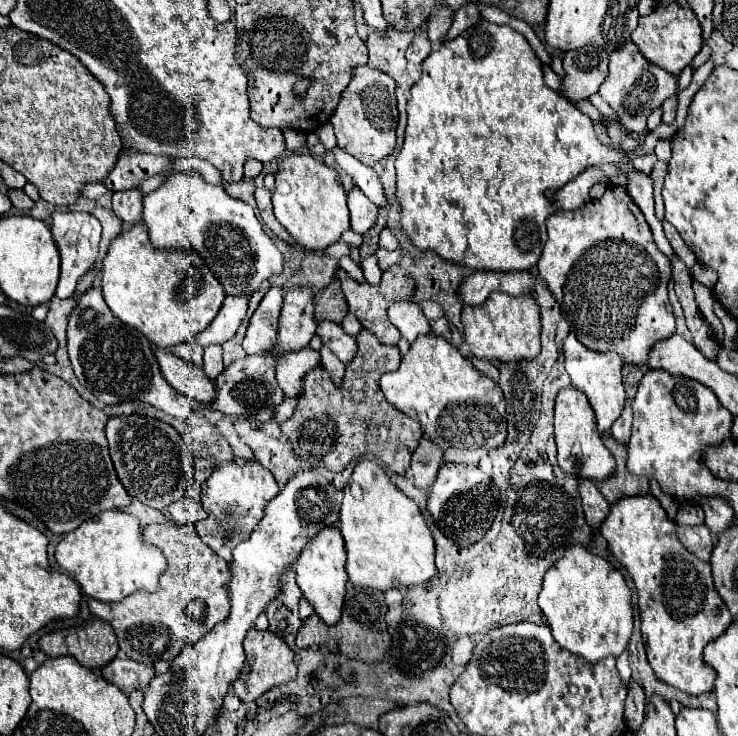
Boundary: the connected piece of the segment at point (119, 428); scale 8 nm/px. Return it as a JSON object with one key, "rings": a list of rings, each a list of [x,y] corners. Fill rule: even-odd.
{"rings":[[[145,415],[109,417],[105,425],[109,453],[119,475],[119,481],[131,495],[153,509],[167,509],[167,503],[183,497],[193,479],[193,455],[185,439],[167,423]]]}

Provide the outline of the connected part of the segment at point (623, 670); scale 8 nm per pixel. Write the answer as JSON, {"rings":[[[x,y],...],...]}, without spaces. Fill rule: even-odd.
{"rings":[[[627,651],[617,659],[617,671],[623,679],[623,685],[629,685],[631,681],[631,667],[629,667],[629,661],[627,661]]]}

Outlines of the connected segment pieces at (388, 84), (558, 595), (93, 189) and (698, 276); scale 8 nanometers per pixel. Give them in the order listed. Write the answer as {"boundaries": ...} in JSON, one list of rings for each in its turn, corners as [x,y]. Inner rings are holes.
{"boundaries":[[[[359,65],[353,67],[353,77],[349,87],[343,91],[331,123],[335,127],[337,145],[359,159],[363,165],[373,167],[375,161],[387,157],[395,149],[395,127],[397,127],[397,99],[395,99],[395,81],[373,67]]],[[[581,545],[569,547],[545,573],[539,607],[553,629],[555,641],[573,655],[587,659],[587,663],[599,663],[605,657],[617,659],[629,645],[633,629],[629,587],[621,571]]],[[[88,183],[83,187],[81,196],[84,199],[96,200],[99,196],[109,193],[109,191],[111,191],[111,189],[108,189],[101,183]]],[[[695,263],[695,265],[691,267],[691,275],[693,275],[693,279],[695,279],[697,283],[701,283],[701,285],[705,285],[705,287],[713,287],[713,285],[717,283],[717,273],[715,273],[713,269],[701,265],[701,263]]]]}

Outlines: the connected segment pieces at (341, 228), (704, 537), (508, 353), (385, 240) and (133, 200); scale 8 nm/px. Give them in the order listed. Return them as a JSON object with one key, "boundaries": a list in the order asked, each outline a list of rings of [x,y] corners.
{"boundaries":[[[[291,155],[281,159],[275,175],[273,209],[277,221],[297,245],[307,251],[325,251],[329,245],[339,243],[341,235],[351,229],[347,197],[337,171],[311,155]]],[[[705,525],[699,527],[677,527],[677,537],[687,551],[691,551],[697,559],[709,561],[713,549],[713,535]]],[[[491,293],[483,307],[463,307],[463,333],[477,359],[491,363],[521,363],[539,355],[539,305],[531,297],[511,297],[505,293]]],[[[383,229],[379,235],[379,247],[387,249],[387,251],[395,251],[397,249],[397,237],[393,235],[393,231]]],[[[129,189],[129,191],[119,191],[113,195],[113,211],[115,215],[129,227],[139,225],[141,219],[141,195],[137,189]]]]}

